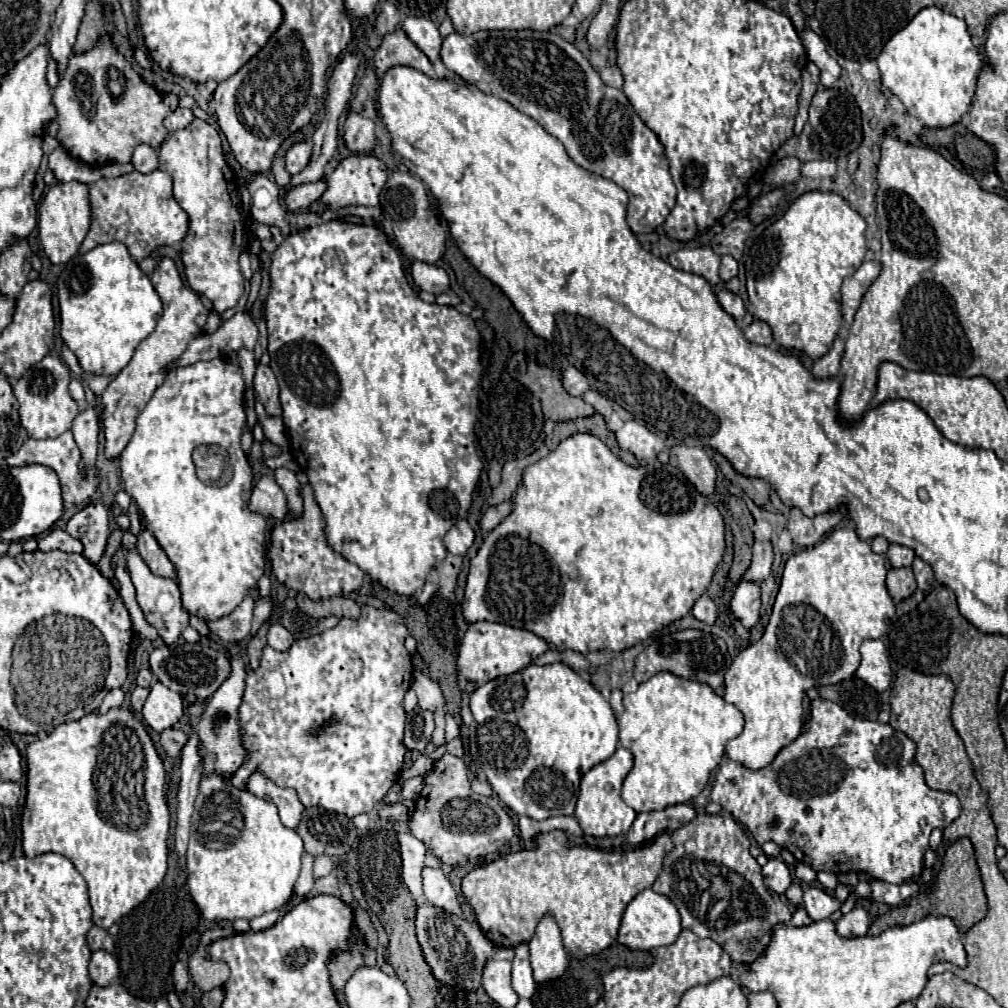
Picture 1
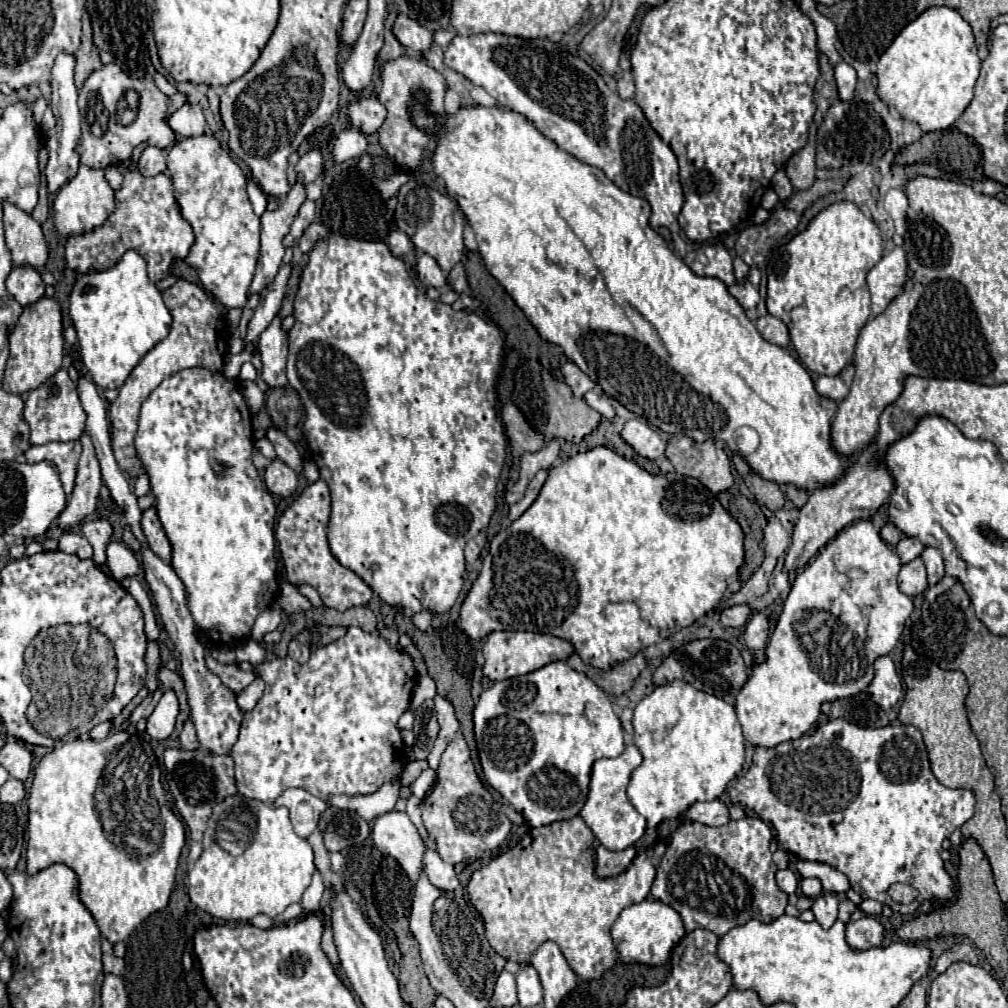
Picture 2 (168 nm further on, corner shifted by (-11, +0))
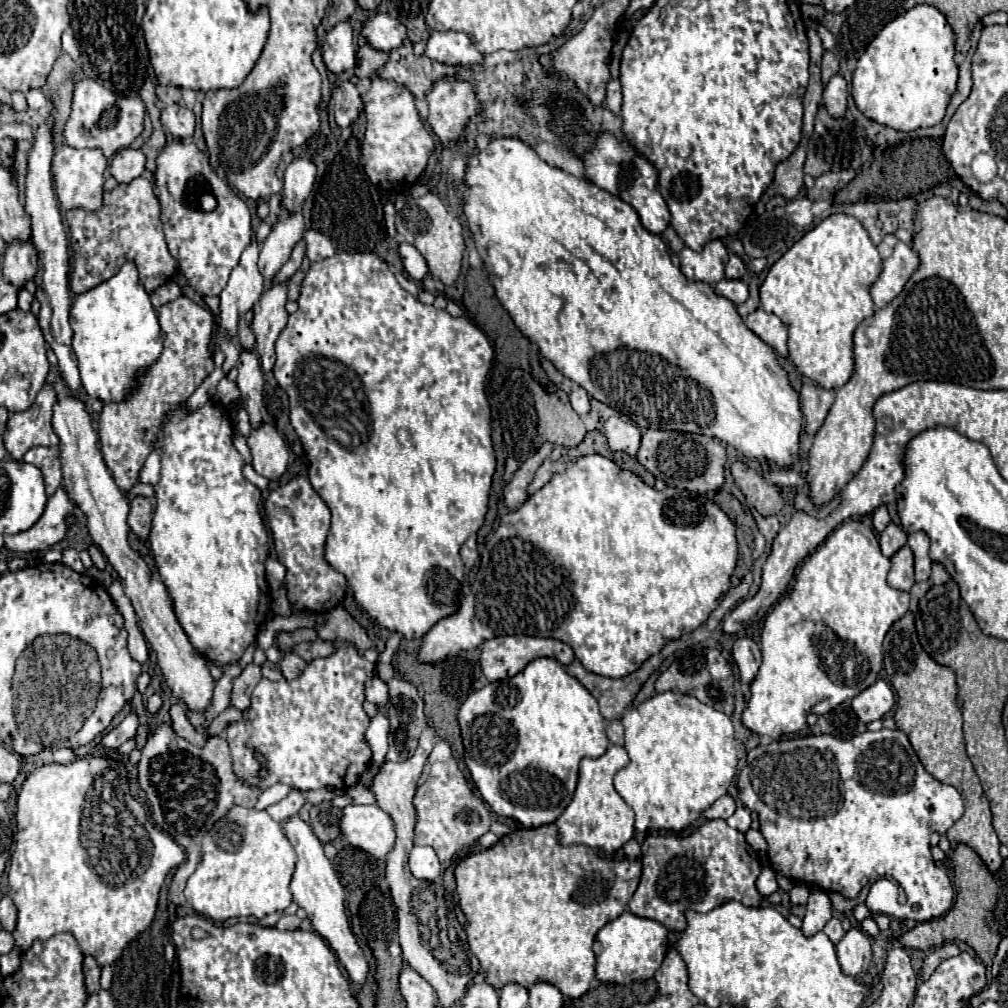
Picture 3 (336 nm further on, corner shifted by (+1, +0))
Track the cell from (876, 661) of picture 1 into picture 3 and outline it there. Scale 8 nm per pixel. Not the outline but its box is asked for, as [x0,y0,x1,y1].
[852,678,894,724]

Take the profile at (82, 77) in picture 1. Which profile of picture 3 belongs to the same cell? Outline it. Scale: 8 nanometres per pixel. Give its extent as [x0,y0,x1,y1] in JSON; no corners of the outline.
[64,78,144,158]

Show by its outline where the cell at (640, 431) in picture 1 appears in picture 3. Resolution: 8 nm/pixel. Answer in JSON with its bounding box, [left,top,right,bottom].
[602,416,642,456]

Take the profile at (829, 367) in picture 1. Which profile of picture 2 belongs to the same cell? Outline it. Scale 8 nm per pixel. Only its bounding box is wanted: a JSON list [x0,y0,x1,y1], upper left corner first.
[816,364,854,402]

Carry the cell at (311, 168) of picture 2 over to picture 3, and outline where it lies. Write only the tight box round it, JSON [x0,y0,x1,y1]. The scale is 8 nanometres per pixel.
[282,158,316,212]

